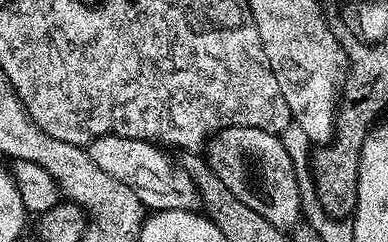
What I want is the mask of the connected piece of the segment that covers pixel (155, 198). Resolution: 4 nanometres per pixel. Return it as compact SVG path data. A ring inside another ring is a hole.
M96 137L87 146L89 160L96 163L111 179L119 179L141 200L142 206L149 211L162 209L187 209L196 210L199 205L197 188L181 169L176 160L168 157L166 150L160 144L144 140L139 137Z

